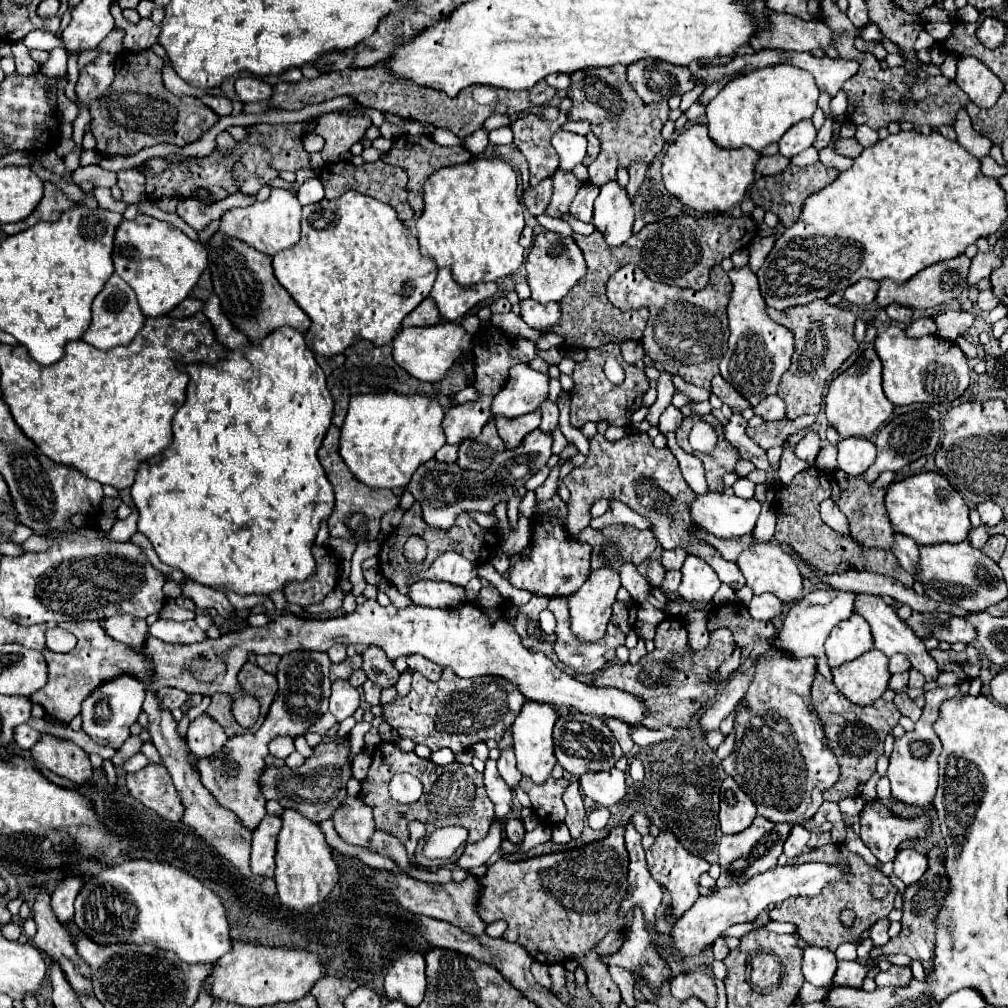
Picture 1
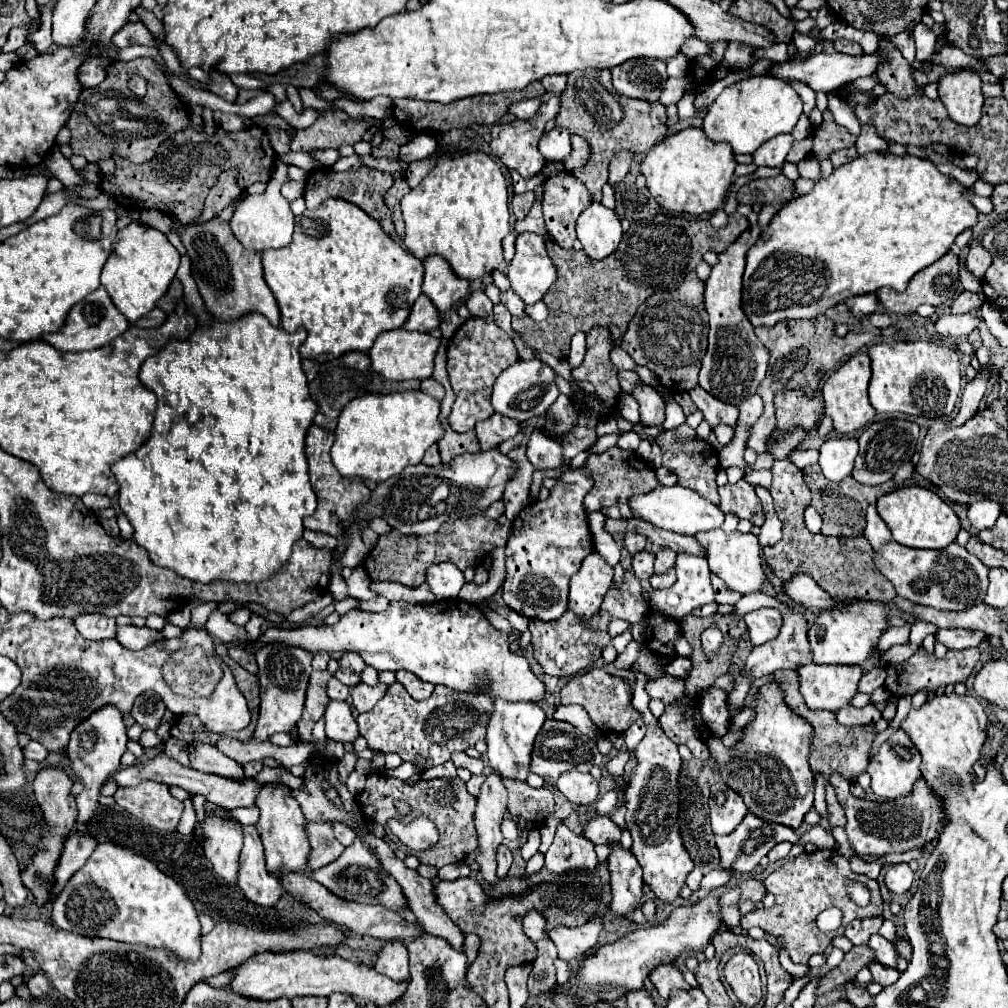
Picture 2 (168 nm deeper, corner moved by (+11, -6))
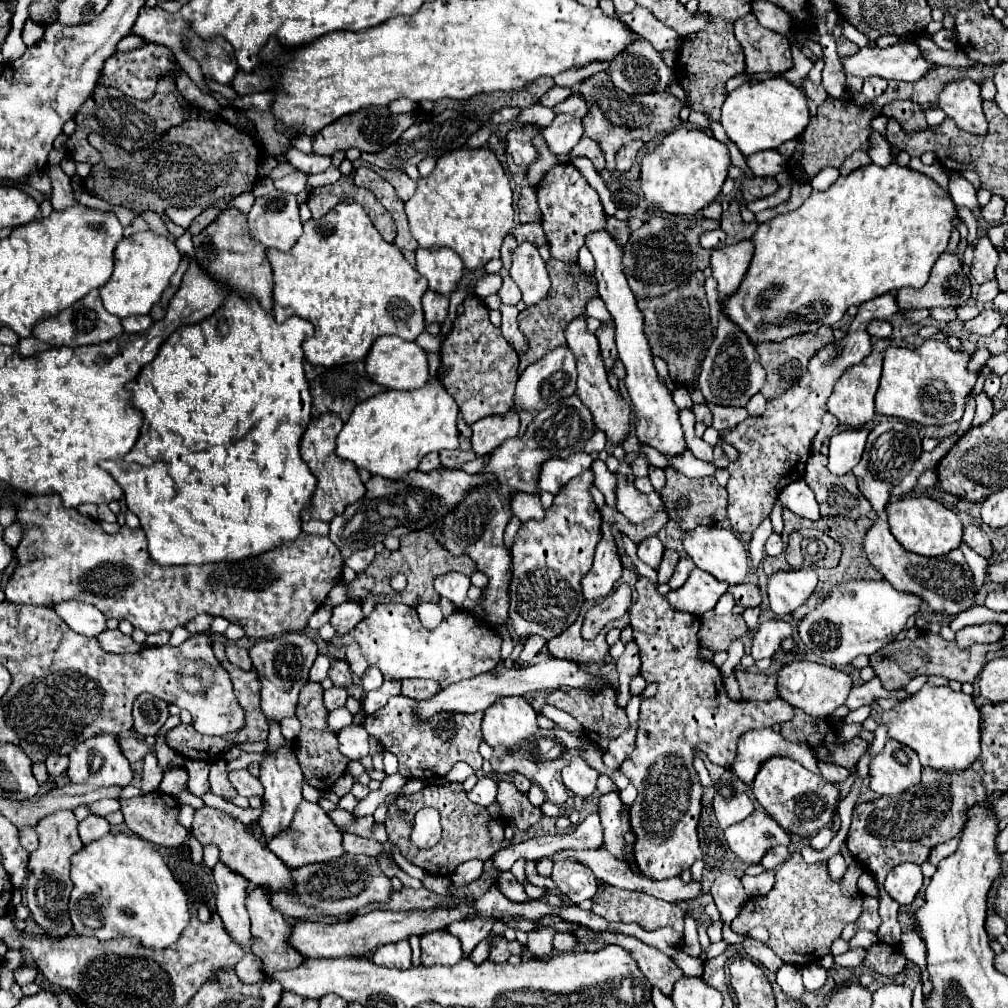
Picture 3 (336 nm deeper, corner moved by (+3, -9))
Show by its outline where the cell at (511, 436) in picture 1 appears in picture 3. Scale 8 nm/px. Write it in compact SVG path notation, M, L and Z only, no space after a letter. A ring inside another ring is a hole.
M509 411L505 415L493 415L485 417L479 423L471 425L473 437L471 445L477 455L495 451L505 439L517 437L519 433L519 415L517 411Z

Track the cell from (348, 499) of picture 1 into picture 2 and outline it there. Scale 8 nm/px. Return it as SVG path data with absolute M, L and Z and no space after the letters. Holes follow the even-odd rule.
M315 424L307 430L305 456L307 456L307 462L309 462L311 486L317 494L317 510L311 516L305 518L305 528L341 538L345 526L349 524L349 518L351 518L353 510L357 508L357 504L369 500L369 488L363 484L363 480L349 480L349 478L345 478L337 472L337 468L333 466L331 456L329 456L331 444L333 444L333 432L331 430L319 428Z

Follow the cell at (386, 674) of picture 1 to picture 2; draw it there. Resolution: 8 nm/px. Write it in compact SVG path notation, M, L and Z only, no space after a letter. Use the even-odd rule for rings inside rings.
M347 652L339 658L339 668L335 672L335 678L339 682L343 682L345 686L355 686L361 682L361 670L365 668L365 662L361 660L361 656L353 654L353 652Z

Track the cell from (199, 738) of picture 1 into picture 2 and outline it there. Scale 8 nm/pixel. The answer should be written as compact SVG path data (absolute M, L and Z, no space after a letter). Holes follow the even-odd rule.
M191 744L189 746L189 758L191 758L191 768L193 770L207 772L207 774L217 774L217 776L231 778L231 780L237 780L237 782L245 780L243 768L235 760L221 754L211 744Z

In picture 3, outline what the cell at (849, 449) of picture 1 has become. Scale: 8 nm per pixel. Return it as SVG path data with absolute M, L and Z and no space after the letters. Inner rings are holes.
M849 429L831 437L829 443L829 471L835 475L849 473L863 455L869 429Z

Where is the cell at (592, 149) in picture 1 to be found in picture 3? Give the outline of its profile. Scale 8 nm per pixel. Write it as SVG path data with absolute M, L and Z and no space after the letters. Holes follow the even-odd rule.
M583 137L583 139L577 143L577 147L573 147L573 151L569 153L569 161L573 161L575 157L587 157L587 159L595 165L597 171L603 171L603 169L605 169L605 157L603 157L601 149L599 149L599 145L597 145L593 139L589 139L589 137Z

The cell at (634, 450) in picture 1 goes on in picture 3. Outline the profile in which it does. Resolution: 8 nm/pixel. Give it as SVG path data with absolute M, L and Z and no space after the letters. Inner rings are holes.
M743 583L743 585L729 585L729 593L733 595L737 605L743 607L755 607L761 605L761 591L755 583Z

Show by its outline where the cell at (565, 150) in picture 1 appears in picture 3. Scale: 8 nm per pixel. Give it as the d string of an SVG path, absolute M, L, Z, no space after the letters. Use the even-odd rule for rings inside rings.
M557 115L555 121L543 129L543 137L553 155L569 155L569 151L583 137L581 119L573 119L571 115Z

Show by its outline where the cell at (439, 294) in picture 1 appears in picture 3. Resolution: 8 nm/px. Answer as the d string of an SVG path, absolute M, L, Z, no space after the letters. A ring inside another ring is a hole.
M417 249L417 271L429 281L429 289L449 297L463 277L463 263L451 249Z

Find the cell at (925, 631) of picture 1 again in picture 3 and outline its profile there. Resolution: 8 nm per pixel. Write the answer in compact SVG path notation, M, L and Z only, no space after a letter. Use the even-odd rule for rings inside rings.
M985 623L985 625L969 625L955 633L959 647L971 647L975 643L995 643L1003 637L1003 625Z

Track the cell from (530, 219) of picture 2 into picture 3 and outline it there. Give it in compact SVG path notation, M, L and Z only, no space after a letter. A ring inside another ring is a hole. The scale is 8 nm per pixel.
M525 223L525 225L521 225L521 227L517 227L517 229L513 231L513 237L515 237L519 243L529 241L529 243L533 243L533 245L537 245L537 247L541 247L541 245L547 243L547 237L545 237L545 231L543 231L541 223Z

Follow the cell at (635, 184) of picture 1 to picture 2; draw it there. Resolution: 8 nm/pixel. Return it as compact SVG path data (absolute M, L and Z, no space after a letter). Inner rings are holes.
M621 150L613 156L613 160L611 160L611 184L617 184L619 180L625 178L625 174L629 172L631 160L633 160L633 152L629 152L629 150Z

